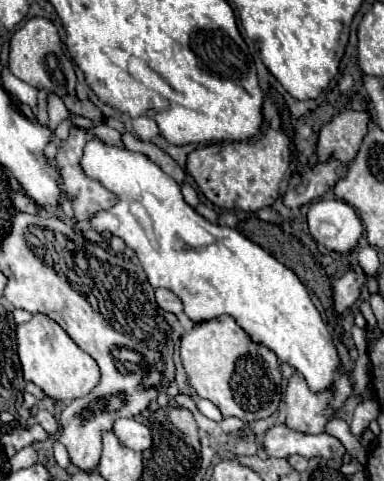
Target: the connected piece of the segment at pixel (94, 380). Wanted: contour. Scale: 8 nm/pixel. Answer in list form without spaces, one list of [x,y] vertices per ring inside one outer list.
[[[33,315],[29,323],[17,327],[17,353],[23,367],[25,381],[35,383],[53,401],[73,401],[85,397],[99,383],[97,363],[81,351],[75,341],[47,315]]]

